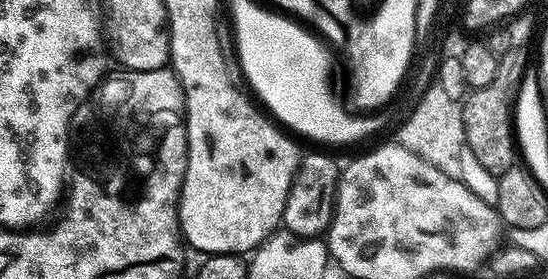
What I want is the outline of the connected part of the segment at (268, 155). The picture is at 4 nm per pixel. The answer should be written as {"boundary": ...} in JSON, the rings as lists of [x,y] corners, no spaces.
{"boundary":[[[168,26],[168,29],[169,65],[174,66],[173,73],[186,97],[184,125],[188,136],[188,168],[184,176],[182,195],[178,198],[178,228],[185,245],[203,250],[203,255],[242,256],[245,255],[245,250],[257,250],[282,226],[284,204],[288,200],[290,185],[298,171],[298,146],[281,125],[271,121],[255,105],[245,89],[238,90],[229,68],[226,67],[226,58],[222,55],[222,42],[218,39],[220,26]]]}

